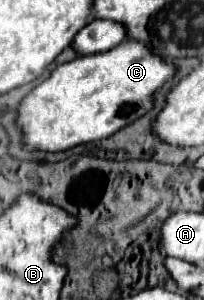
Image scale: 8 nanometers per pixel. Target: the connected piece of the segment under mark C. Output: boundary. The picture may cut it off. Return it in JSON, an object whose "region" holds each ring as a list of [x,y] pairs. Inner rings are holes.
{"region":[[[126,38],[110,52],[86,54],[60,64],[18,108],[24,142],[28,148],[58,152],[76,144],[104,140],[150,112],[154,108],[156,92],[176,74],[176,70],[176,64],[160,58],[150,52],[144,42],[132,38]]]}

